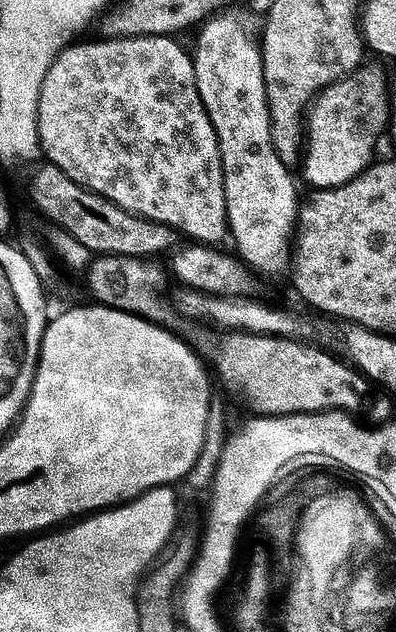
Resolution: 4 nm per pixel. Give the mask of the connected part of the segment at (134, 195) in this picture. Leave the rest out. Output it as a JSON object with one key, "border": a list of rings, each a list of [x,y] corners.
{"border":[[[152,36],[154,43],[138,43],[134,51],[142,51],[142,55],[134,55],[134,63],[118,63],[118,55],[114,51],[90,51],[86,45],[67,46],[58,56],[62,63],[55,61],[58,67],[52,65],[47,77],[50,83],[44,81],[42,96],[39,101],[38,127],[42,149],[47,162],[58,166],[67,177],[74,179],[76,185],[84,190],[94,191],[102,198],[114,202],[117,207],[132,209],[133,214],[142,218],[150,219],[152,222],[162,223],[179,236],[187,235],[187,240],[198,245],[218,245],[222,238],[227,238],[228,224],[225,201],[225,173],[222,171],[221,151],[218,144],[216,129],[208,113],[202,115],[202,104],[200,93],[197,91],[196,73],[190,75],[190,67],[194,64],[193,59],[186,63],[186,58],[191,55],[187,48],[178,44],[178,39],[170,37],[167,43],[162,43],[166,36]]]}

